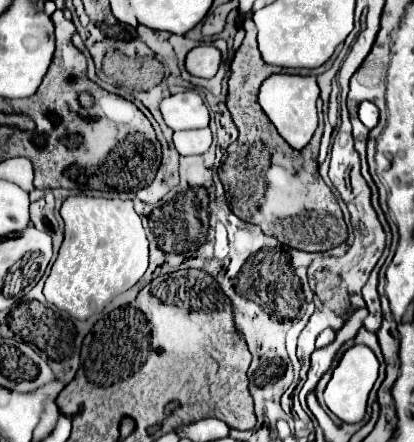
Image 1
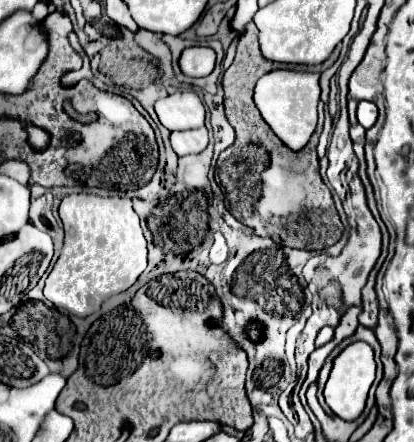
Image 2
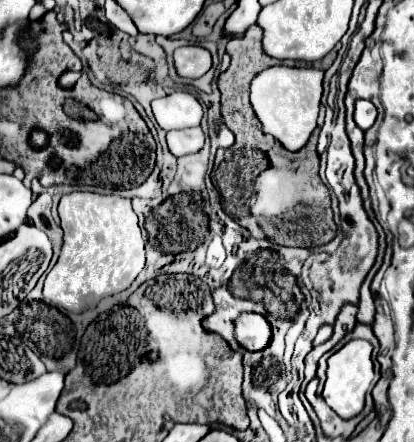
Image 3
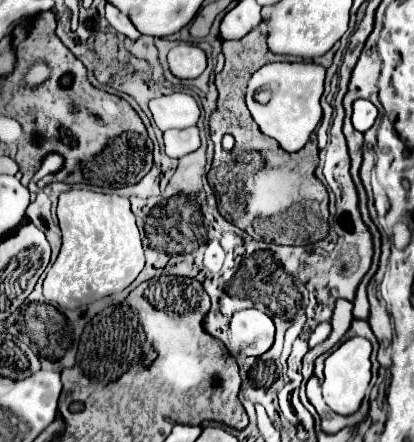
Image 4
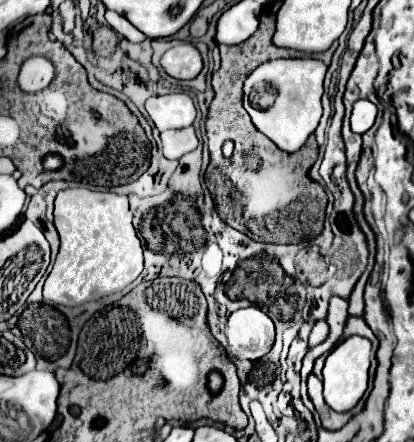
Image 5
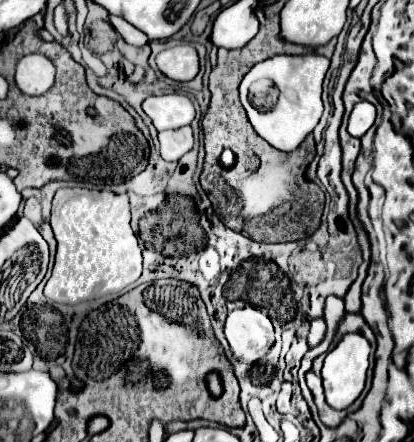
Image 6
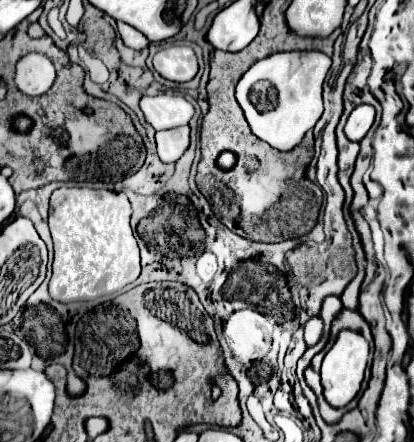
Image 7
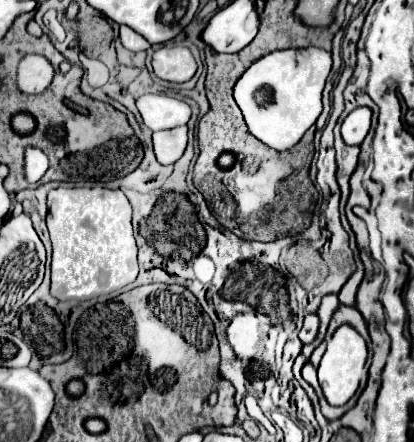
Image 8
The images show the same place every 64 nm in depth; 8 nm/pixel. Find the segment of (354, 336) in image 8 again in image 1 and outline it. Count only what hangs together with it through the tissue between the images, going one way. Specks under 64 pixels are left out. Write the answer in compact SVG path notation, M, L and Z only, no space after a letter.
M356 344L352 348L348 348L342 354L342 358L340 358L338 366L334 368L332 378L330 378L330 382L328 382L326 390L324 390L326 406L342 422L348 422L348 424L360 422L364 418L364 414L366 414L366 400L368 400L368 394L370 394L376 378L378 378L378 360L376 360L374 352L364 344Z

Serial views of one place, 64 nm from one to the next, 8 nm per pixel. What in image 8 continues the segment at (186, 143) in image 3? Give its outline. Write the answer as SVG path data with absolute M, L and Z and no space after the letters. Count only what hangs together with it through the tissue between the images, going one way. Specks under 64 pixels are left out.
M178 126L172 130L162 130L152 134L152 144L154 144L154 156L160 164L174 164L180 160L180 156L186 150L186 126Z

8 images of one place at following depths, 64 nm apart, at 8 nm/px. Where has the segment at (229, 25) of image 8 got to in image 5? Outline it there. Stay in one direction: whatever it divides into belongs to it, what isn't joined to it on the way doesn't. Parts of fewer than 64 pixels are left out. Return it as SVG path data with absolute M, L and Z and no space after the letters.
M240 2L228 8L216 24L216 42L218 44L242 44L258 30L260 4L258 2Z

